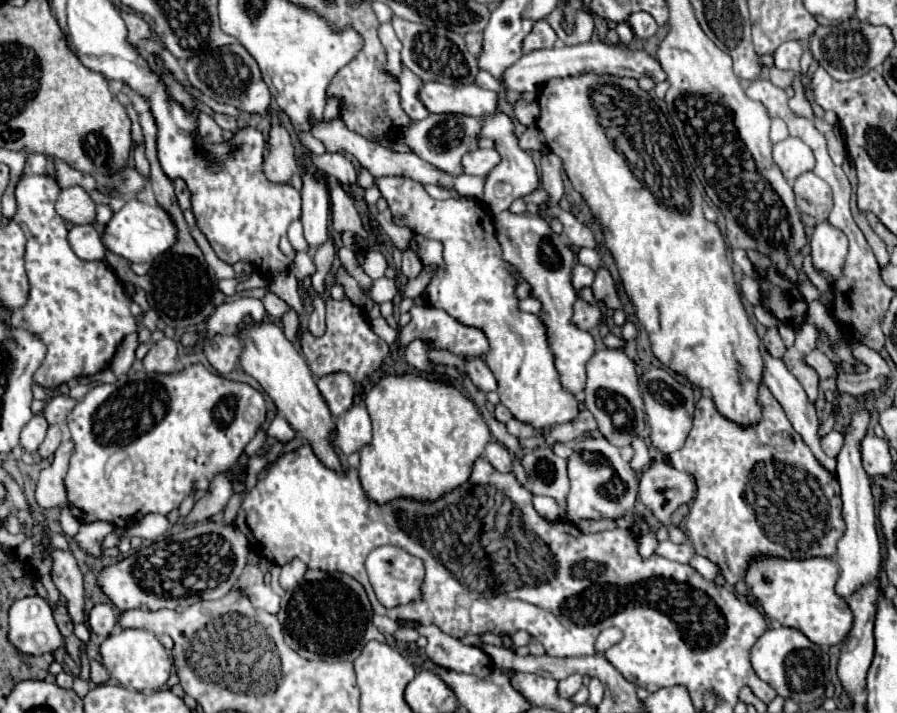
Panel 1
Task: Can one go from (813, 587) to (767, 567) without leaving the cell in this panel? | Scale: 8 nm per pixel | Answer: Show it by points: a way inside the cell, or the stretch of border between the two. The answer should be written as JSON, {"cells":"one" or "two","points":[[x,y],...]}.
{"cells":"one","points":[[817,584]]}

